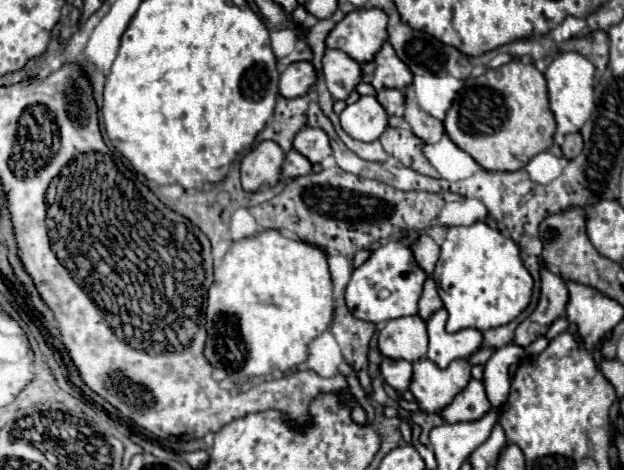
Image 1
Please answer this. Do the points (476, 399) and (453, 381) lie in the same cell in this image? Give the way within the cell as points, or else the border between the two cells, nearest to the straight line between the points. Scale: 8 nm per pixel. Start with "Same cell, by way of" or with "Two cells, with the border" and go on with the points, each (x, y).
Two cells, with the border (438, 413), (439, 411), (445, 410), (448, 406), (450, 406), (450, 404), (452, 404), (454, 398), (468, 385), (468, 382), (473, 377)

